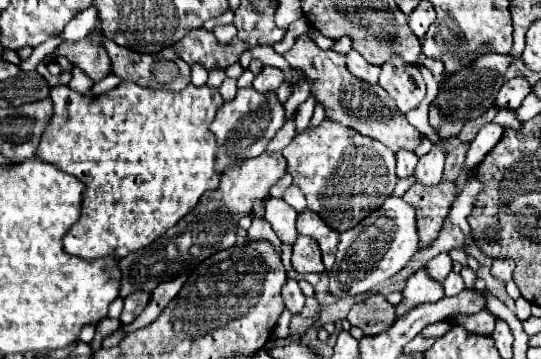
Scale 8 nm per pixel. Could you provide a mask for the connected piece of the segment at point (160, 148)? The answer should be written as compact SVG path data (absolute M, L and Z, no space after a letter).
M122 81L104 95L82 97L66 85L52 85L50 99L54 101L54 117L40 139L40 153L36 153L36 157L78 177L86 185L82 215L64 237L66 253L82 259L98 259L104 255L126 257L154 243L192 211L206 191L218 187L220 173L214 169L218 147L210 131L210 123L224 103L218 89L190 83L186 89L172 93Z

